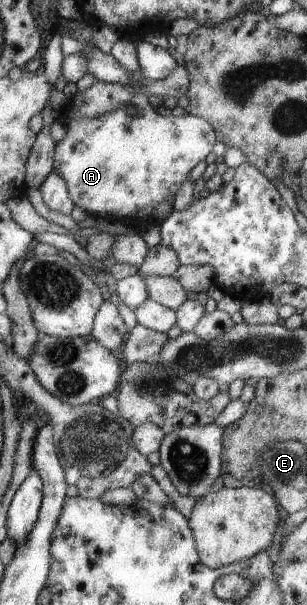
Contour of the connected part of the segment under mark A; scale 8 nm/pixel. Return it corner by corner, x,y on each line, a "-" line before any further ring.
135,94
131,103
137,110
135,116
127,114
127,108
122,107
96,118
87,118
69,107
65,118
67,134
55,144
53,154
53,168
66,183
74,206
85,210
87,215
124,224
127,218
145,220
161,202
172,202
181,184
199,162
207,159
217,141
217,132
203,118
191,114
163,116
151,106
145,94

